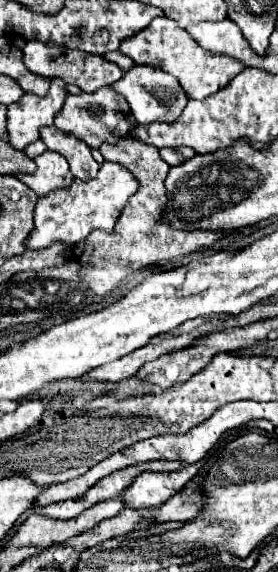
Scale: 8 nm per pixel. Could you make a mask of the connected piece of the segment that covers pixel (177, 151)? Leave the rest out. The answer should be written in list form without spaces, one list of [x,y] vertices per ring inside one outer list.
[[[178,147],[178,148],[161,148],[161,158],[169,164],[169,166],[175,166],[175,164],[181,164],[185,162],[187,158],[193,158],[195,152],[189,147]]]

